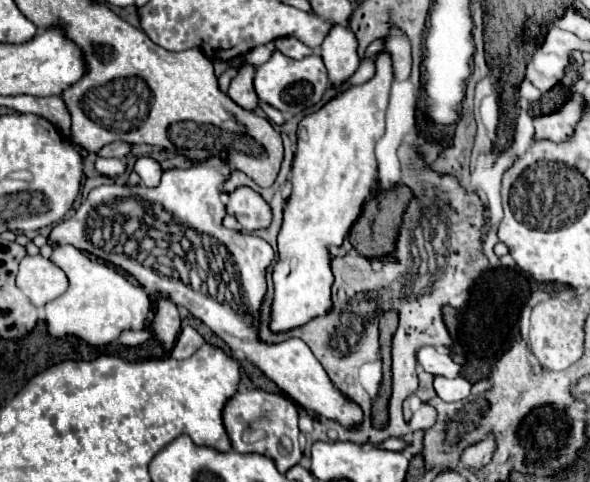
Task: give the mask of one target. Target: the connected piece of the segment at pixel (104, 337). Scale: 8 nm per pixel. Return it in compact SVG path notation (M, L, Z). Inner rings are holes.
M62 245L50 255L52 263L58 265L68 277L68 289L58 299L52 299L44 307L44 319L52 337L74 335L92 347L110 345L120 337L122 331L140 331L146 325L150 299L146 291L130 283L118 269L98 261L96 257L82 253L72 245Z

